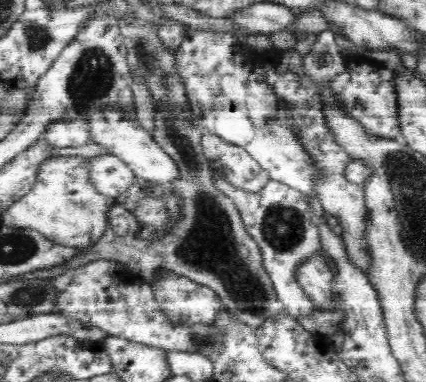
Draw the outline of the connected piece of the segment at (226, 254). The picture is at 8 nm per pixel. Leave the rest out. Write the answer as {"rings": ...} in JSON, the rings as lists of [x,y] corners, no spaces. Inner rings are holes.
{"rings":[[[138,20],[120,22],[119,27],[127,45],[128,63],[144,72],[148,89],[156,101],[156,129],[152,137],[171,155],[171,159],[175,160],[179,168],[182,168],[184,177],[171,185],[174,185],[184,198],[186,209],[183,218],[175,225],[170,235],[157,242],[149,242],[139,237],[132,214],[115,206],[110,210],[107,230],[86,255],[74,258],[69,264],[62,264],[50,271],[34,272],[20,278],[58,276],[91,260],[110,258],[125,264],[133,276],[137,275],[147,283],[153,268],[164,266],[197,284],[212,288],[222,298],[223,308],[232,318],[256,332],[269,319],[278,319],[285,315],[285,307],[279,300],[270,274],[264,267],[261,247],[247,230],[235,203],[214,187],[210,170],[212,163],[205,156],[201,143],[204,132],[185,125],[185,90],[171,73],[173,57],[169,49],[164,48],[152,28],[140,24]]]}

